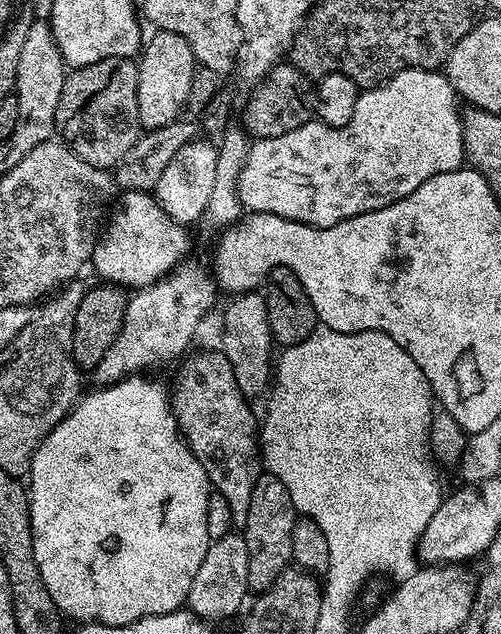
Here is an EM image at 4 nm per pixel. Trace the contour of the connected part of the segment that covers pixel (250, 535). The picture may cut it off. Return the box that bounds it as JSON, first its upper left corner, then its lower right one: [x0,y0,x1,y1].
[241,474,297,592]

